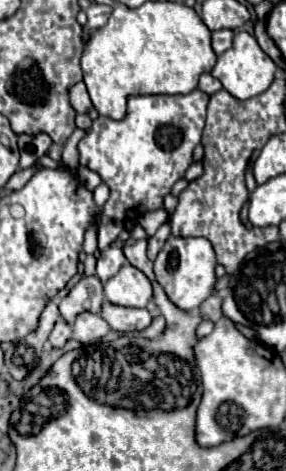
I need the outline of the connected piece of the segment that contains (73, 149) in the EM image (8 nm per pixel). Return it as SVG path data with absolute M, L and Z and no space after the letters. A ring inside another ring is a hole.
M75 129L71 137L69 137L63 146L61 161L70 169L76 169L79 166L79 153L77 146L83 135L85 135L85 133L83 133L81 129Z

